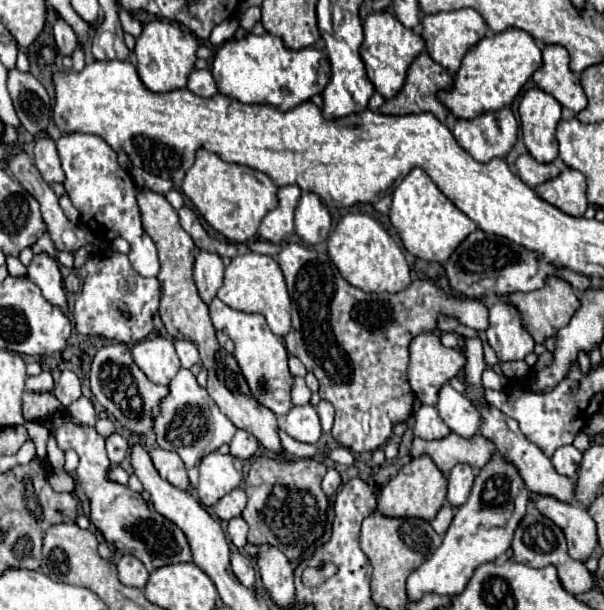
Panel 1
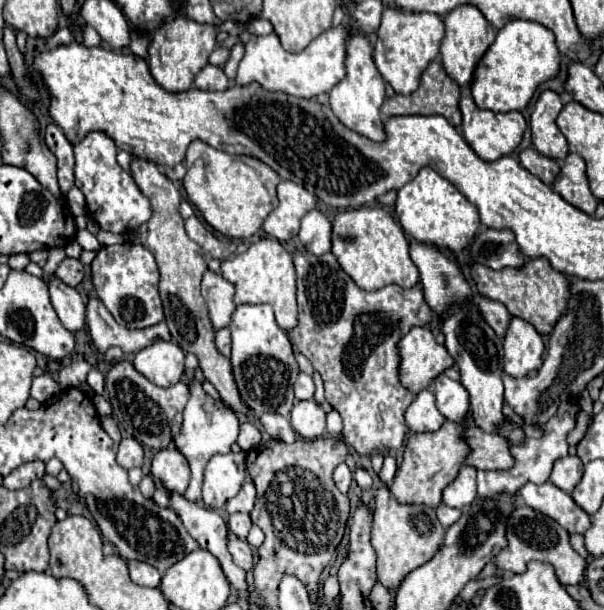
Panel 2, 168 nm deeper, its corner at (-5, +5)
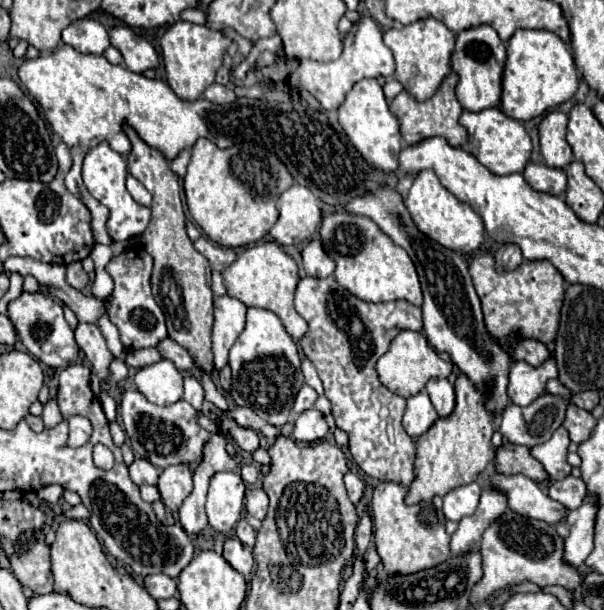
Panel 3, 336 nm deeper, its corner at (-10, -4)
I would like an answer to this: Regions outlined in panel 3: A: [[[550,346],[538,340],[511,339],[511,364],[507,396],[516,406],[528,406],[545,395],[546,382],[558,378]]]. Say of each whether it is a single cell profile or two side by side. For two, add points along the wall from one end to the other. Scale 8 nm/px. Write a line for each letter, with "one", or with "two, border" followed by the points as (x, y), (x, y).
A: two, border (551, 358), (546, 359), (537, 367), (523, 360), (511, 361)

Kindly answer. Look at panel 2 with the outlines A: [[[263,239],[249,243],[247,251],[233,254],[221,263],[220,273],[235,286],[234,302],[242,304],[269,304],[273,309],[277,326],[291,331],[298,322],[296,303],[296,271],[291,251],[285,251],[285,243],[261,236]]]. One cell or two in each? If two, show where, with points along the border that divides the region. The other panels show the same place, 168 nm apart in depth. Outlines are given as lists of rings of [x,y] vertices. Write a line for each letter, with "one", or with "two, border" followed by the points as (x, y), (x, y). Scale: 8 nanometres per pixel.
A: one

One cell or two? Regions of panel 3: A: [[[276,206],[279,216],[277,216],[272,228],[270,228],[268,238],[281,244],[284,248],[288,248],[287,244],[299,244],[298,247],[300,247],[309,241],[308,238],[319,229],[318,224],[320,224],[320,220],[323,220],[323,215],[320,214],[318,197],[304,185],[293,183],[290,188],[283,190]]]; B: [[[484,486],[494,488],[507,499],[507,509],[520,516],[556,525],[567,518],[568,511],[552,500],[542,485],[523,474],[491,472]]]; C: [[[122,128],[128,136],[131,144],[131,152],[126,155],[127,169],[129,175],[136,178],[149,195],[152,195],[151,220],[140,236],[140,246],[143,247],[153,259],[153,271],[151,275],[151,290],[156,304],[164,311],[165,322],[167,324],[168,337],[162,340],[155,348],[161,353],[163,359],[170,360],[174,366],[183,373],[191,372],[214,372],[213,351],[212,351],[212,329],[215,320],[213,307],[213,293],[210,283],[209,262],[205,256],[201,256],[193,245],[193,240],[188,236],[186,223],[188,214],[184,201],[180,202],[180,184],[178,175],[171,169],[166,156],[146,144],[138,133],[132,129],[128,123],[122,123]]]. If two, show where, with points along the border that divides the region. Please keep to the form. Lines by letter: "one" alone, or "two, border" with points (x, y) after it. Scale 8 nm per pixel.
A: one
B: one
C: two, border (168, 337), (182, 345), (190, 353), (195, 362), (196, 369)

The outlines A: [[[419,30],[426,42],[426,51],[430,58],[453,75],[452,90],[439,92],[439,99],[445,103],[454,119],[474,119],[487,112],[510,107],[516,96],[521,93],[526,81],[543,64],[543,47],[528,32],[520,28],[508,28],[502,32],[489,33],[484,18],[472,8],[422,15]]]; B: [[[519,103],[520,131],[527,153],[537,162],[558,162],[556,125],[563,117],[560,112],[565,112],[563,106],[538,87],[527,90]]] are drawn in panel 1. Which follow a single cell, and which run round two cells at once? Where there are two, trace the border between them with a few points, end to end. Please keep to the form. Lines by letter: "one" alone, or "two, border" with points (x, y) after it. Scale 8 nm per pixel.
A: two, border (489, 33), (482, 37), (463, 56), (457, 72), (453, 75)
B: one

